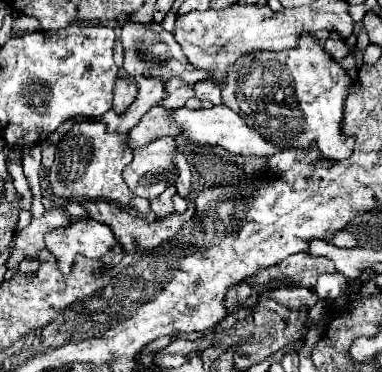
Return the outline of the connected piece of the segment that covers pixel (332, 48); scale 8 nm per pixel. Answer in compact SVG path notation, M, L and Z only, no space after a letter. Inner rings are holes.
M327 40L324 47L327 49L327 53L335 59L335 61L341 61L347 53L351 53L351 49L347 49L345 47L345 43L343 41L333 41Z

